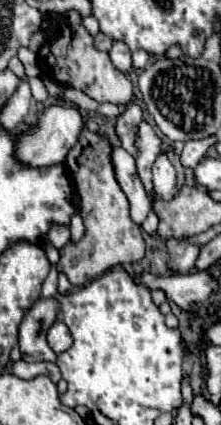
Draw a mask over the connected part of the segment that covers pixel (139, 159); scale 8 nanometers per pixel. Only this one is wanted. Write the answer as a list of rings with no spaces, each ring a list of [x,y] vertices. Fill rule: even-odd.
[[[142,121],[140,123],[140,127],[136,131],[136,141],[134,143],[136,143],[136,149],[138,149],[138,155],[134,157],[136,159],[138,177],[142,179],[142,185],[144,185],[146,193],[148,193],[148,199],[154,201],[154,191],[152,191],[152,165],[158,159],[158,155],[168,153],[168,151],[174,151],[174,147],[164,149],[162,139],[156,135],[154,125],[150,125],[148,121]]]

